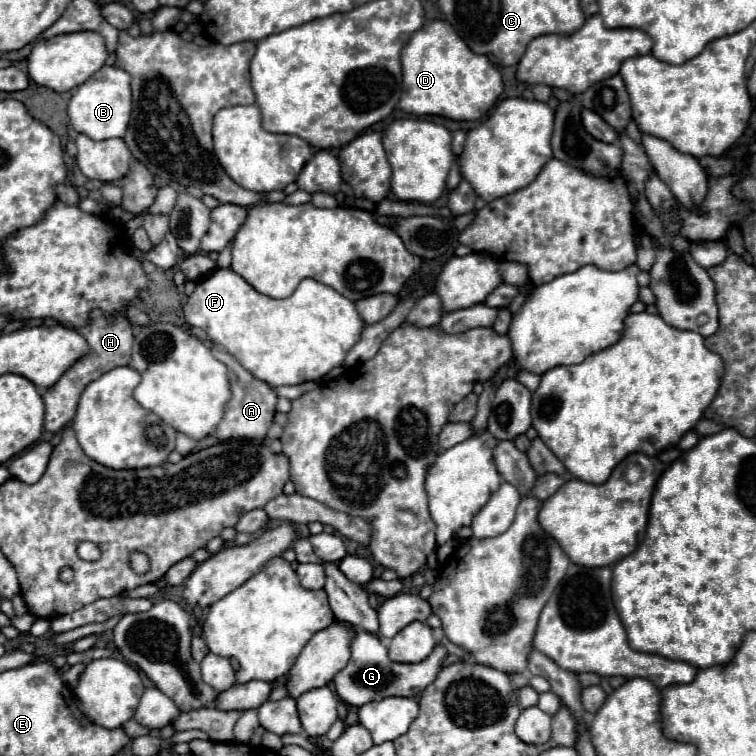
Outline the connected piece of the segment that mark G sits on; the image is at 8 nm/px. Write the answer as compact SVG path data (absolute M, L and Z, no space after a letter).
M355 630L349 664L335 674L333 684L341 700L351 706L363 706L371 700L381 700L387 696L417 696L435 680L445 658L447 658L447 650L439 644L433 650L433 654L419 664L397 664L387 658L387 648L375 634L365 630Z

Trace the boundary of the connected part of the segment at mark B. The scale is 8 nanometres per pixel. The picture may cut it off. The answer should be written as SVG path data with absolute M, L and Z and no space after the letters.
M103 66L85 84L81 84L69 100L67 114L75 132L81 132L93 140L123 138L131 118L131 76L117 66Z

